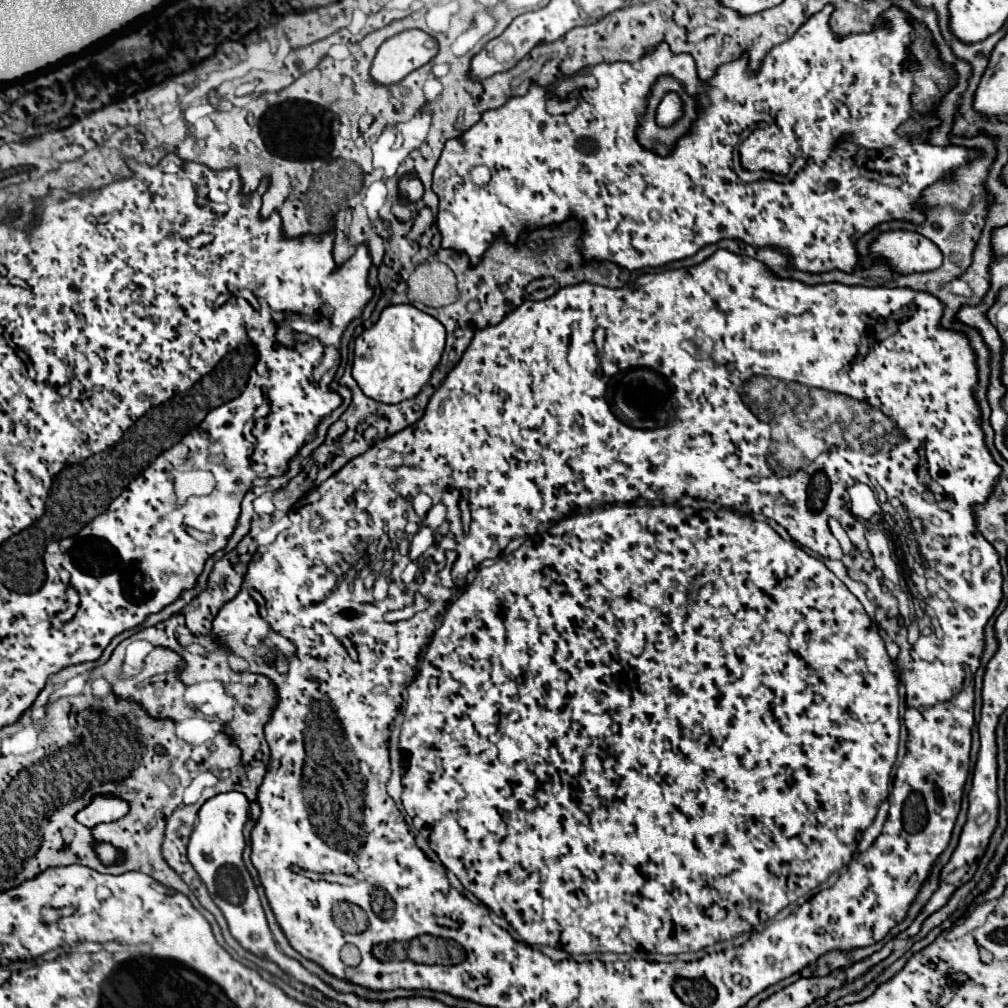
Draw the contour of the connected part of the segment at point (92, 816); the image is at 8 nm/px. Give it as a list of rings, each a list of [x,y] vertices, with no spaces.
[[[100,794],[100,796],[92,796],[90,802],[76,812],[76,820],[81,824],[92,828],[100,823],[112,822],[122,818],[128,812],[128,802],[112,796],[112,794]]]

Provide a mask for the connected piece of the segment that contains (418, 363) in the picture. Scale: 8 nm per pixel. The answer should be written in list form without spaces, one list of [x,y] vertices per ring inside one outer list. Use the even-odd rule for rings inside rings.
[[[410,304],[388,306],[382,310],[380,320],[356,338],[352,376],[360,390],[376,402],[398,404],[402,400],[414,398],[430,380],[432,370],[440,362],[444,338],[446,330],[436,318]]]

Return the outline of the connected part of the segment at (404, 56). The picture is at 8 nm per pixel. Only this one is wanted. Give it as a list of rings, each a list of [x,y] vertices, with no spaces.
[[[406,30],[388,38],[376,52],[370,78],[378,86],[400,82],[408,72],[428,64],[438,52],[436,40],[422,30]]]

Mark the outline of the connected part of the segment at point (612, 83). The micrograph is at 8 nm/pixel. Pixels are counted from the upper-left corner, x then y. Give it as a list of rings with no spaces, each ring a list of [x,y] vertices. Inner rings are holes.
[[[830,4],[824,6],[818,14],[810,16],[790,40],[774,46],[756,74],[748,72],[748,58],[742,56],[740,60],[720,66],[712,80],[700,82],[692,56],[672,54],[668,44],[660,44],[636,64],[604,62],[592,66],[590,74],[598,84],[594,90],[580,92],[582,102],[570,114],[548,114],[548,90],[538,84],[530,86],[524,96],[510,98],[504,106],[484,112],[470,130],[444,144],[434,170],[432,190],[440,200],[436,224],[442,232],[442,246],[468,254],[470,264],[476,264],[496,236],[504,234],[510,242],[516,242],[524,228],[534,230],[538,226],[560,224],[574,212],[578,220],[584,222],[580,244],[584,260],[610,260],[628,270],[664,266],[694,256],[706,244],[714,244],[722,238],[738,238],[754,248],[774,246],[784,250],[792,266],[802,272],[850,272],[858,262],[856,240],[864,232],[894,218],[904,218],[914,224],[924,222],[924,214],[918,208],[920,192],[944,178],[950,170],[980,156],[980,152],[900,138],[898,128],[908,120],[910,94],[914,90],[912,74],[904,64],[914,30],[902,10],[892,6],[882,14],[882,18],[890,20],[890,26],[878,24],[870,34],[852,34],[842,40],[836,40],[828,26],[832,10]],[[660,74],[672,74],[686,86],[688,94],[704,92],[708,102],[692,124],[690,134],[680,138],[674,152],[666,158],[644,150],[634,138],[650,86]],[[752,124],[756,126],[751,135],[739,146],[743,167],[748,171],[786,174],[795,155],[802,156],[806,166],[790,182],[744,182],[738,178],[744,171],[738,160],[734,163],[736,171],[732,170],[732,152],[739,144],[742,130]],[[842,136],[848,140],[838,146],[838,138]],[[854,148],[866,150],[866,164],[854,166]],[[476,164],[484,164],[492,172],[492,180],[486,186],[476,186],[470,180],[470,168]]]

